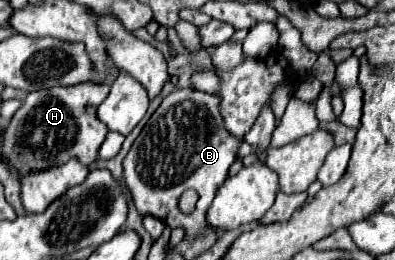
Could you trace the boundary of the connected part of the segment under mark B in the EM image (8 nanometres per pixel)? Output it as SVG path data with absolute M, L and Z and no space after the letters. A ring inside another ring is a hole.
M175 89L151 115L123 159L123 179L137 211L161 219L171 229L185 229L185 239L189 241L213 229L207 221L207 209L211 207L217 187L227 179L229 167L239 159L237 151L243 143L241 137L237 139L225 129L219 103L219 95L197 89ZM185 189L195 189L199 193L197 207L191 215L183 215L177 207Z

